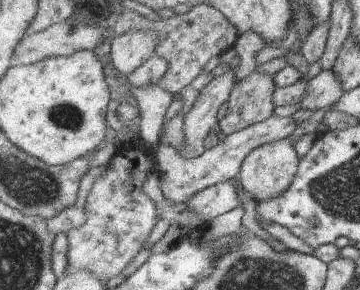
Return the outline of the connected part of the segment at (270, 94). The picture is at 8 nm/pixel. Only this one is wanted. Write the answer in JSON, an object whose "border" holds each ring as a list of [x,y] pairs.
{"border":[[[255,72],[249,75],[234,88],[219,121],[219,130],[231,136],[270,119],[276,113],[273,99],[277,89],[275,75]]]}

